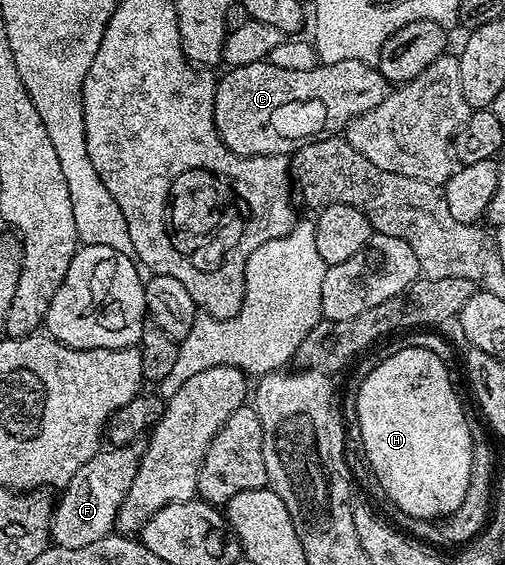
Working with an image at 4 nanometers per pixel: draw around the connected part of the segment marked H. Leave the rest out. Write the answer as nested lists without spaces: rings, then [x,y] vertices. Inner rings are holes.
[[[409,346],[407,349],[399,349],[391,353],[371,373],[367,373],[365,378],[360,380],[361,387],[355,394],[357,404],[357,420],[359,421],[359,433],[363,433],[363,449],[371,461],[371,469],[375,469],[377,485],[385,491],[386,499],[390,499],[403,513],[407,513],[416,519],[427,519],[430,521],[444,520],[446,515],[455,513],[459,505],[463,505],[463,497],[467,497],[467,485],[471,481],[471,465],[473,464],[473,442],[471,433],[474,428],[469,424],[469,419],[465,416],[465,407],[461,404],[461,399],[457,396],[457,391],[453,388],[453,379],[449,376],[450,368],[435,353],[427,353],[427,349]]]

